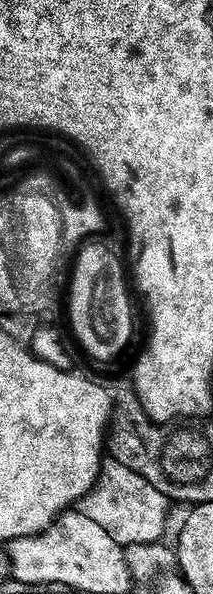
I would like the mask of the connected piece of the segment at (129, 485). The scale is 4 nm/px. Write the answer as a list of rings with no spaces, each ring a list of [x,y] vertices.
[[[110,457],[99,466],[98,478],[80,500],[82,514],[100,524],[100,528],[104,528],[104,532],[119,544],[159,541],[161,534],[168,530],[166,505],[168,499],[165,495],[146,482],[144,476],[137,475],[127,465],[118,464]]]

